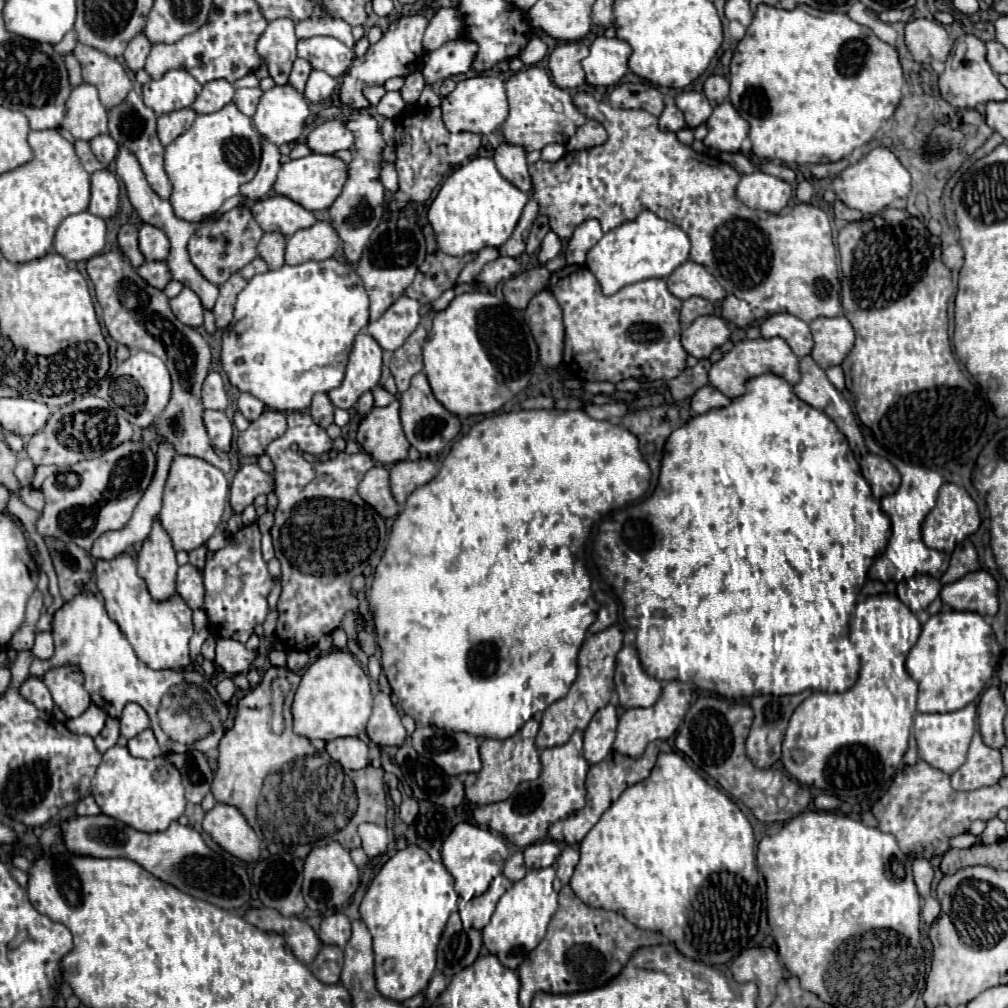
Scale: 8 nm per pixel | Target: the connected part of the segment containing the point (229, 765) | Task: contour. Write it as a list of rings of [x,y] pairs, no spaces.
[[[269,667],[257,687],[253,687],[249,693],[245,693],[237,701],[237,715],[235,723],[223,739],[219,741],[219,769],[215,773],[215,779],[211,783],[211,793],[217,801],[237,807],[247,823],[251,827],[257,827],[255,821],[255,805],[259,799],[259,789],[263,787],[263,781],[269,773],[277,773],[285,763],[289,763],[295,757],[301,755],[315,755],[315,747],[309,739],[299,737],[293,733],[293,729],[283,729],[283,733],[273,733],[269,727],[271,717],[271,679],[275,677],[289,677],[293,679],[293,673],[285,667]]]

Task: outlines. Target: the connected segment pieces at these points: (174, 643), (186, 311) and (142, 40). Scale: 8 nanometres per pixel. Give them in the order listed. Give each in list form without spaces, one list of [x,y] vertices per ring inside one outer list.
[[[123,553],[111,561],[97,561],[95,565],[97,587],[103,593],[107,613],[119,623],[121,631],[129,639],[137,657],[151,669],[171,669],[179,671],[189,667],[189,639],[193,635],[193,621],[189,605],[173,595],[167,601],[153,601],[145,581],[137,573],[135,559]]]
[[[183,287],[183,291],[177,297],[171,297],[169,305],[171,305],[171,311],[175,313],[175,317],[181,323],[185,323],[189,327],[201,327],[203,325],[201,299],[189,287]]]
[[[139,33],[125,49],[123,53],[123,59],[125,59],[125,65],[135,73],[139,69],[145,67],[145,59],[149,55],[149,49],[151,49],[151,43],[147,41],[147,37],[143,33]]]

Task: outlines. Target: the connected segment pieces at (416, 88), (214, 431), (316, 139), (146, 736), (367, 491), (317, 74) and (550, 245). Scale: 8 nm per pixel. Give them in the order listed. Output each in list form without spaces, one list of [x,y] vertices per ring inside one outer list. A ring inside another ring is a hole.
[[[421,71],[411,73],[411,77],[407,77],[407,79],[405,79],[405,85],[401,87],[401,97],[403,97],[403,101],[405,101],[405,103],[417,103],[423,87],[425,87],[425,81],[423,81]]]
[[[205,411],[203,419],[205,419],[205,427],[207,427],[211,441],[219,449],[229,453],[231,443],[233,443],[233,423],[225,417],[223,411]]]
[[[325,121],[323,125],[315,127],[305,139],[305,145],[313,153],[323,153],[323,155],[349,149],[351,143],[353,143],[353,133],[345,127],[343,121]]]
[[[145,729],[143,733],[139,733],[139,737],[129,739],[127,747],[133,757],[141,757],[141,759],[153,759],[153,757],[161,755],[161,749],[159,749],[157,739],[151,729]]]
[[[381,465],[371,467],[359,483],[359,495],[365,499],[381,517],[395,517],[399,507],[389,489],[389,471]]]
[[[311,71],[307,87],[305,87],[305,97],[313,103],[325,103],[325,101],[331,101],[335,89],[337,89],[335,77],[323,71]]]
[[[549,231],[549,233],[547,233],[547,237],[545,237],[545,239],[543,239],[543,243],[541,243],[539,261],[541,261],[541,263],[547,263],[549,259],[557,257],[557,255],[559,255],[559,251],[561,251],[561,239],[559,239],[553,231]]]

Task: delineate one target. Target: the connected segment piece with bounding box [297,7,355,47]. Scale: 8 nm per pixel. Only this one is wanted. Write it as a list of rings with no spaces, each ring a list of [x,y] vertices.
[[[315,7],[313,15],[307,21],[301,21],[297,25],[297,37],[315,37],[315,35],[329,35],[345,43],[347,47],[355,45],[355,39],[351,35],[351,25],[347,25],[339,17],[331,17],[323,7]]]

